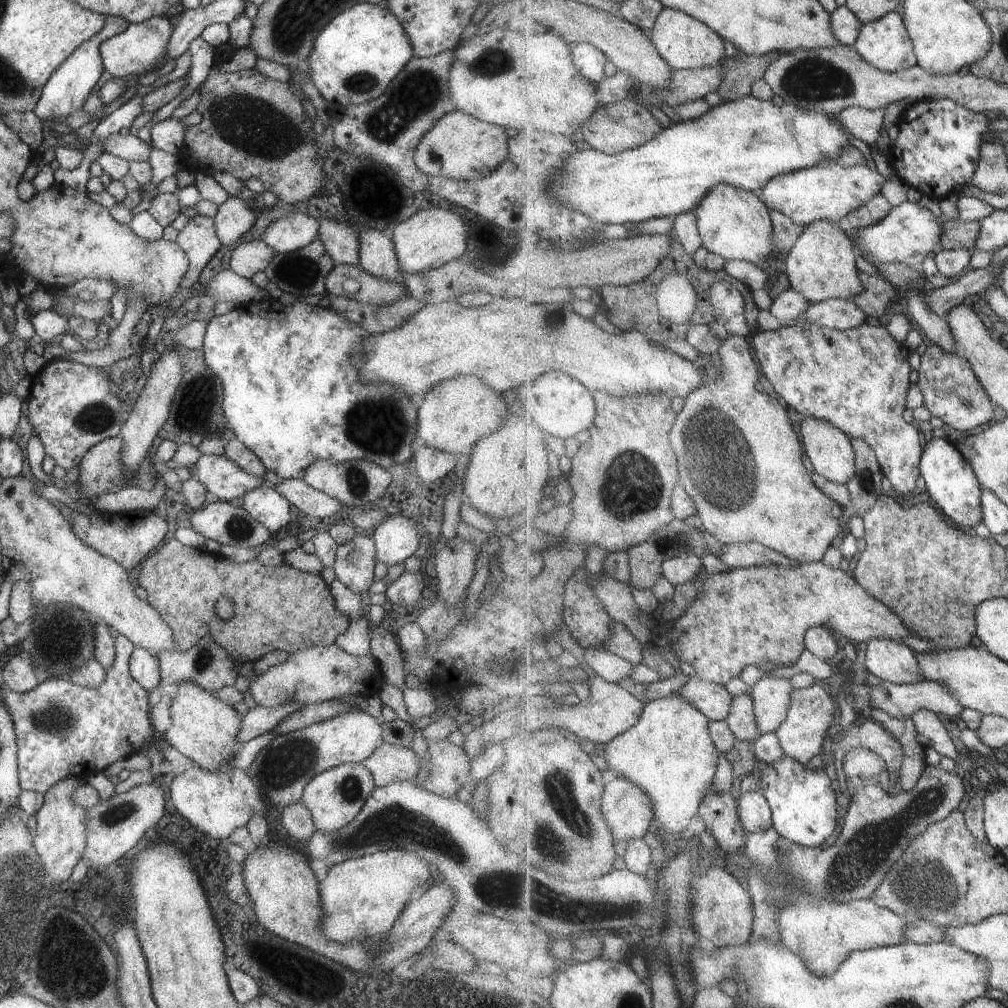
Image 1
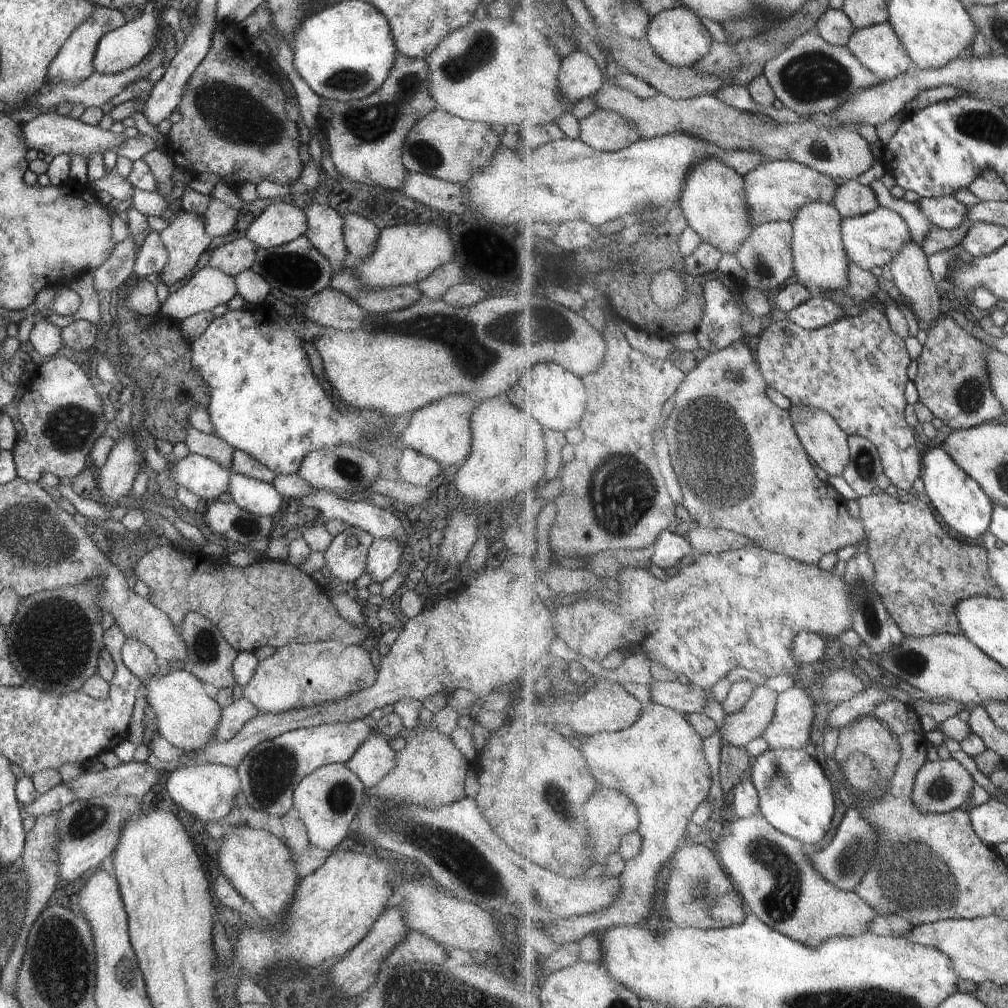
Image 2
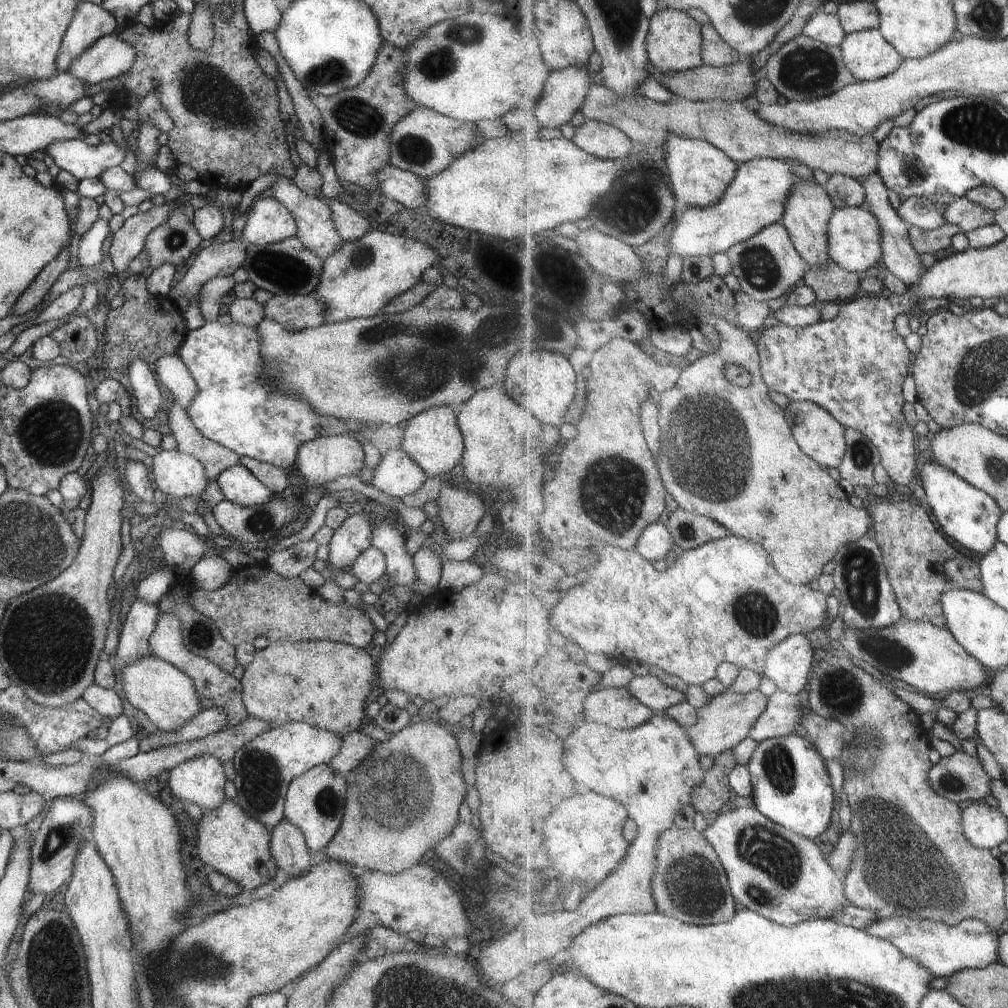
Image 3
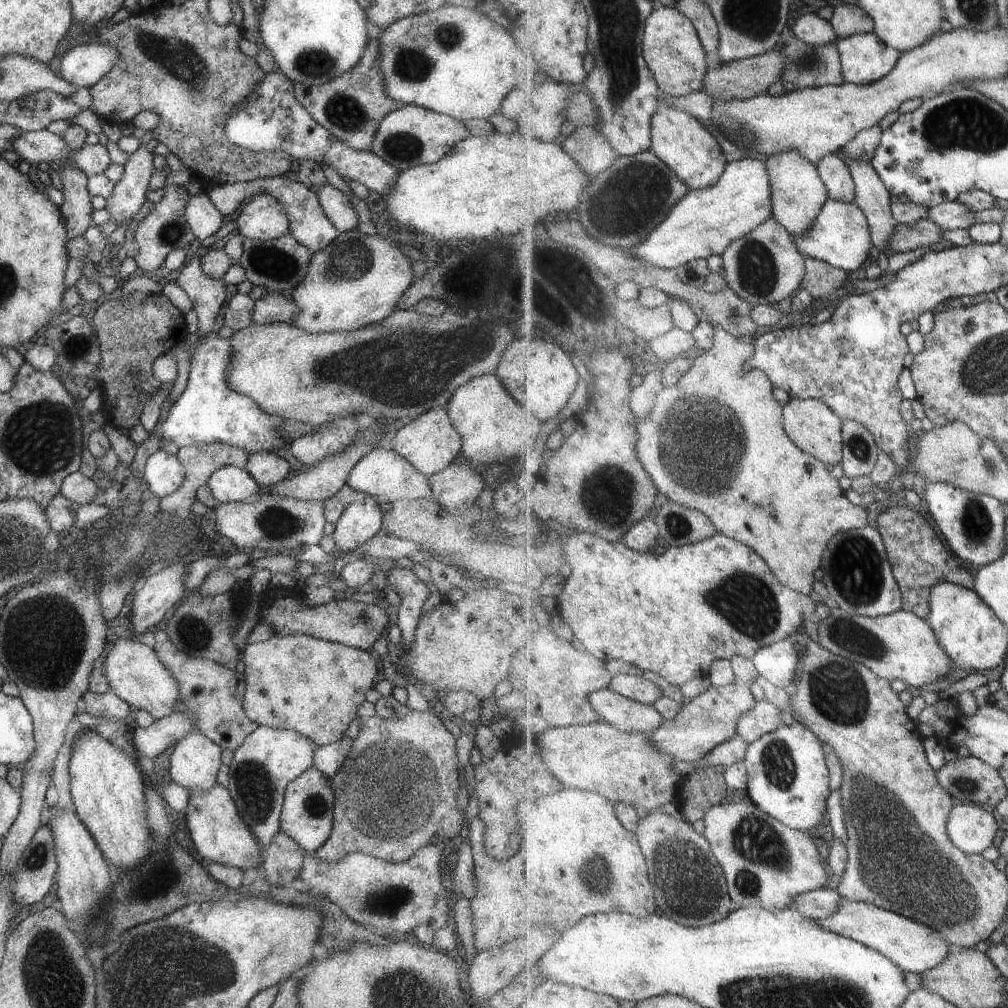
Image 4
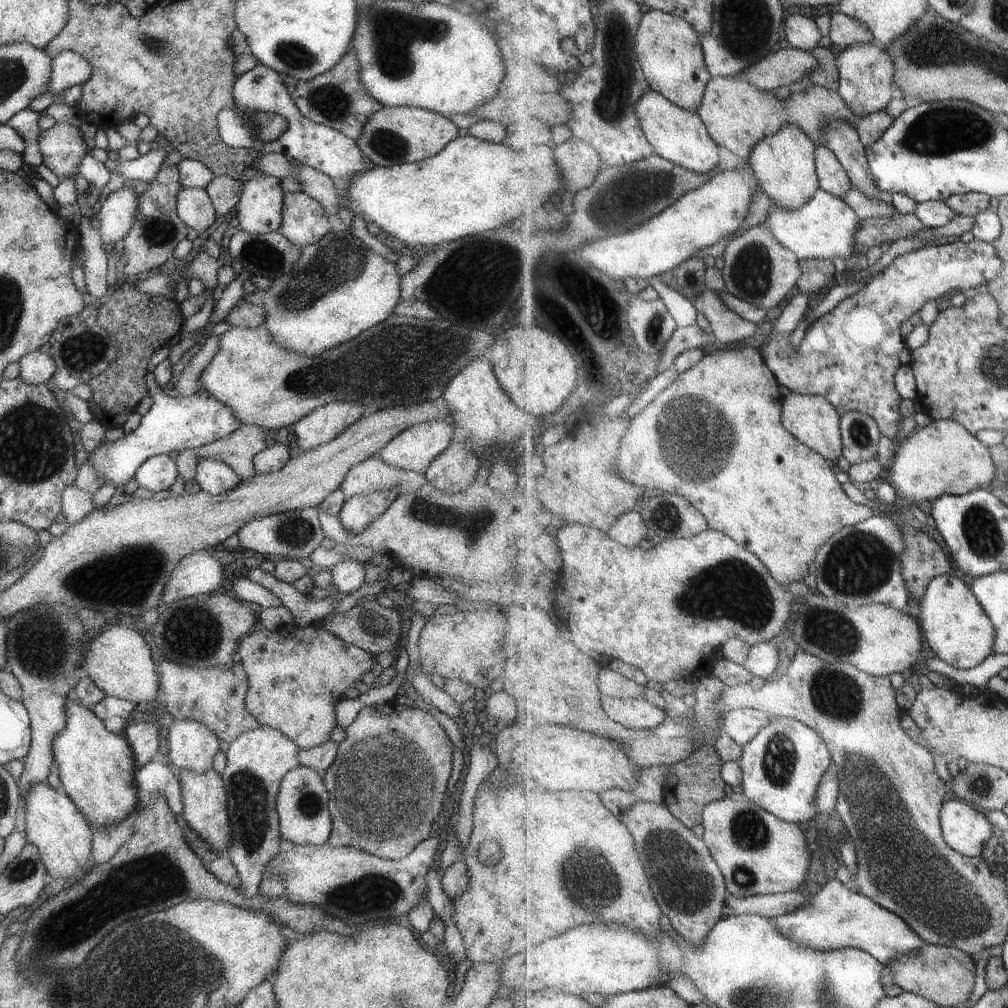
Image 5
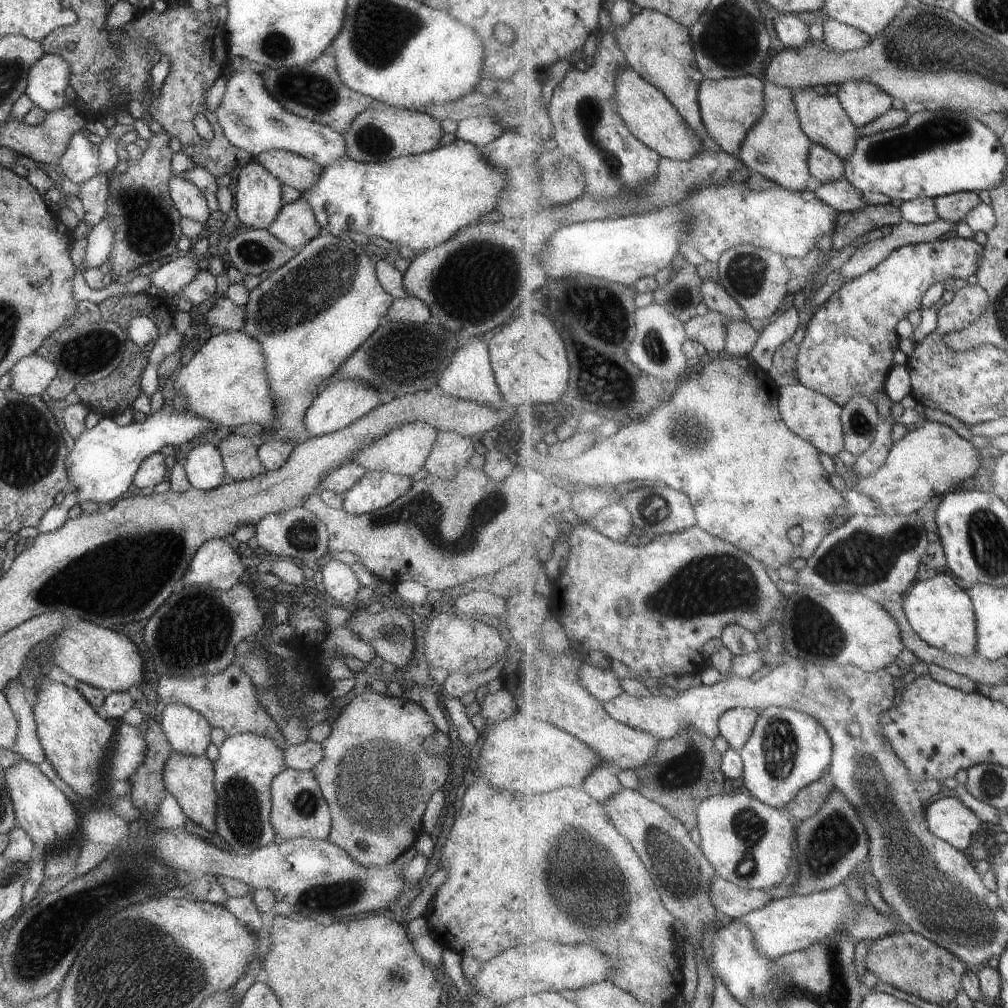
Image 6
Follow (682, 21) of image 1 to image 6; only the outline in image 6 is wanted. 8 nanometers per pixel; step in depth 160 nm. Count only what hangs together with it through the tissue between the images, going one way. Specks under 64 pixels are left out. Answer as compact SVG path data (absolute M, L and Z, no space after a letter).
M603 9L600 14L600 24L601 31L611 31L616 36L629 66L665 93L665 96L672 101L673 106L697 131L702 140L709 138L710 134L704 125L699 100L700 86L705 76L699 68L689 28L677 22L673 17L652 9L642 9L626 25L616 25L610 11Z

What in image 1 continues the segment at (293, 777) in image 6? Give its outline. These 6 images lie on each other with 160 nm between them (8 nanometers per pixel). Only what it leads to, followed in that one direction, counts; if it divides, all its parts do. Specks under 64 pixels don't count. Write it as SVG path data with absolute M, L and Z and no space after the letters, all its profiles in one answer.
M344 763L313 776L299 802L309 810L317 832L333 834L355 818L375 788L371 774L360 763Z

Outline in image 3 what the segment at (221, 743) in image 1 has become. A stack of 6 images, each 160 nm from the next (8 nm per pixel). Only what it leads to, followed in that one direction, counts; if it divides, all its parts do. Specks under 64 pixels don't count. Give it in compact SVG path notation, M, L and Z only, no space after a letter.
M149 654L133 664L121 665L125 698L131 706L141 710L153 723L158 732L173 732L181 728L182 723L194 717L199 711L199 698L194 682L182 670L167 661Z

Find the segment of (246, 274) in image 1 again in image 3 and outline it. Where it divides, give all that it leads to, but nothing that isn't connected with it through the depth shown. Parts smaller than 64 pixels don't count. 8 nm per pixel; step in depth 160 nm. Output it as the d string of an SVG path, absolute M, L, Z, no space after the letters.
M243 240L241 241L222 241L218 244L211 243L209 246L199 250L193 263L181 280L176 284L175 287L171 288L169 292L167 292L166 297L172 298L176 297L177 295L184 295L189 300L189 306L182 312L182 317L185 321L185 326L188 330L197 329L205 323L201 314L200 308L198 307L198 294L201 288L201 285L204 282L207 282L210 278L213 277L222 277L225 275L231 275L232 272L235 272L237 268L241 267L245 258L245 251L246 251L247 243Z

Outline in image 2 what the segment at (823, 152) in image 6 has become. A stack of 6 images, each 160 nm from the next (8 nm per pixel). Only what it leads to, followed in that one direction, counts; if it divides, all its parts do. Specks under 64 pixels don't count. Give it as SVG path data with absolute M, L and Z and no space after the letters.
M849 180L838 187L834 205L844 219L860 217L880 207L875 192L868 185Z

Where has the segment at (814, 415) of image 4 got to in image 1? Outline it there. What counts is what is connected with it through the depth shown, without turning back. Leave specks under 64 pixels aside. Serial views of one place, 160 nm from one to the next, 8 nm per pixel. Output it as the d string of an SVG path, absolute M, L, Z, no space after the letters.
M802 417L799 421L805 446L804 452L813 464L814 470L836 484L847 484L857 475L856 453L849 439L836 425L816 417Z

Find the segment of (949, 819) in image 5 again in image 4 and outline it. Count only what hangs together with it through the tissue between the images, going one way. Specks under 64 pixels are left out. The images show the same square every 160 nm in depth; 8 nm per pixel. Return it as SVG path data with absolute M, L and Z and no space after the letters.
M956 802L948 820L952 841L970 855L980 855L993 846L997 836L997 820L992 812L973 803Z

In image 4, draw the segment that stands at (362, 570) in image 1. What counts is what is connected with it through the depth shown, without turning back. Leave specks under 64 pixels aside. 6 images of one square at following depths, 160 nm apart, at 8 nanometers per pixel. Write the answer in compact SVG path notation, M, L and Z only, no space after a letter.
M372 498L348 504L337 519L332 533L336 550L346 553L368 544L369 539L380 532L382 517L380 505Z

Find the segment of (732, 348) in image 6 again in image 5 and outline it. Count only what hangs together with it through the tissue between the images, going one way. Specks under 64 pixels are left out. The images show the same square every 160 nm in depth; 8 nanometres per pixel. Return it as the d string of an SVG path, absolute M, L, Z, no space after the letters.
M707 289L696 298L693 304L701 314L709 319L712 332L715 333L721 347L749 340L759 332L754 322L741 318L739 314L733 312L723 302L719 293Z

